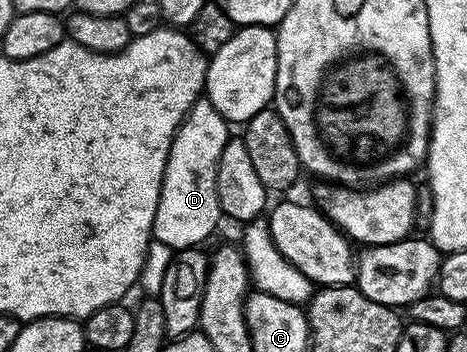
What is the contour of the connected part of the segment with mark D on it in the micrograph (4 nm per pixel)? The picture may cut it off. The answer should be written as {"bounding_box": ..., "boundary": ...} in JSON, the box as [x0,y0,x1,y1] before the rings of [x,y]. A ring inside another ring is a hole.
{"bounding_box":[151,97,229,252],"boundary":[[[201,97],[189,109],[173,137],[151,230],[154,242],[169,245],[172,252],[206,244],[206,239],[214,233],[215,226],[221,220],[217,169],[221,161],[221,149],[225,149],[229,138],[227,130],[229,124],[223,114],[207,98]]]}

